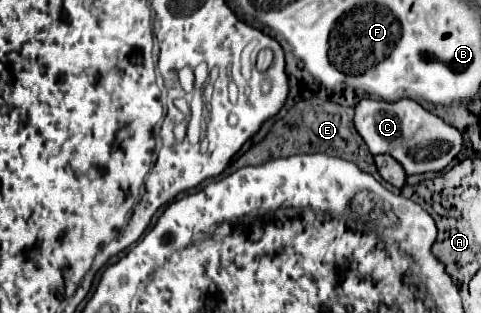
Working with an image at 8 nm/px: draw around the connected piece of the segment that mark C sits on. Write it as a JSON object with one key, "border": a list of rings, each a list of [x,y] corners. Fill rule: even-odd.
{"border":[[[361,99],[355,107],[355,129],[373,155],[391,155],[403,165],[407,175],[443,171],[463,147],[463,137],[453,125],[425,111],[419,103],[411,99],[401,99],[395,103]]]}

